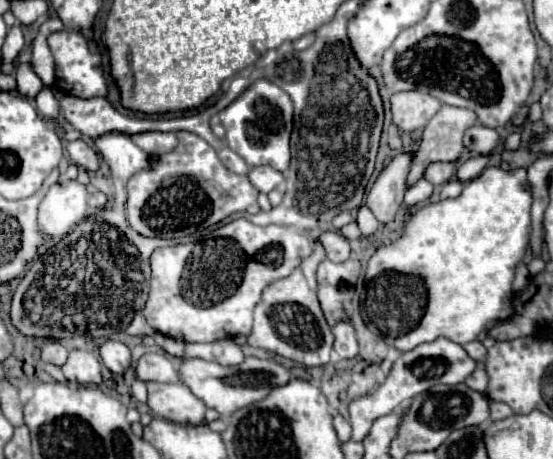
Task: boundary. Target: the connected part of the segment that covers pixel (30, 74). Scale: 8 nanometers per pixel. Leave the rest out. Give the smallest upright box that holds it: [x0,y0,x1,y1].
[16,63,44,97]

